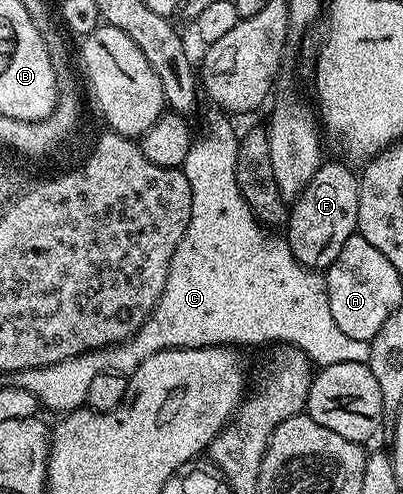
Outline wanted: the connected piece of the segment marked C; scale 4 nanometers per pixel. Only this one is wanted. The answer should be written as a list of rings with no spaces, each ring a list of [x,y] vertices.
[[[209,134],[206,138],[198,137],[187,152],[183,169],[191,184],[191,220],[187,224],[187,232],[183,232],[183,240],[179,240],[179,248],[175,248],[175,256],[171,256],[167,284],[148,320],[137,327],[131,338],[115,346],[94,350],[91,354],[80,354],[53,366],[40,366],[20,375],[20,385],[32,390],[44,409],[46,406],[49,410],[58,410],[56,413],[61,416],[71,410],[82,409],[86,405],[87,388],[91,388],[91,380],[95,380],[95,376],[111,373],[128,376],[139,364],[143,364],[143,360],[147,360],[147,356],[160,350],[241,344],[237,342],[257,346],[260,342],[273,342],[302,350],[318,367],[368,362],[369,343],[351,340],[351,336],[346,336],[339,324],[335,324],[324,277],[318,271],[308,270],[299,264],[284,237],[268,238],[266,227],[258,222],[248,207],[236,182],[238,141],[237,134]]]

